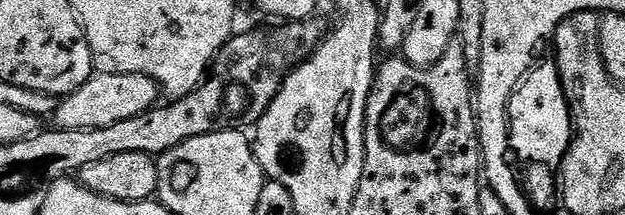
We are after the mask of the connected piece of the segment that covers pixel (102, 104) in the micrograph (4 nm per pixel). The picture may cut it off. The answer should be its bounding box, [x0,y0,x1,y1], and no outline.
[56,73,159,130]

